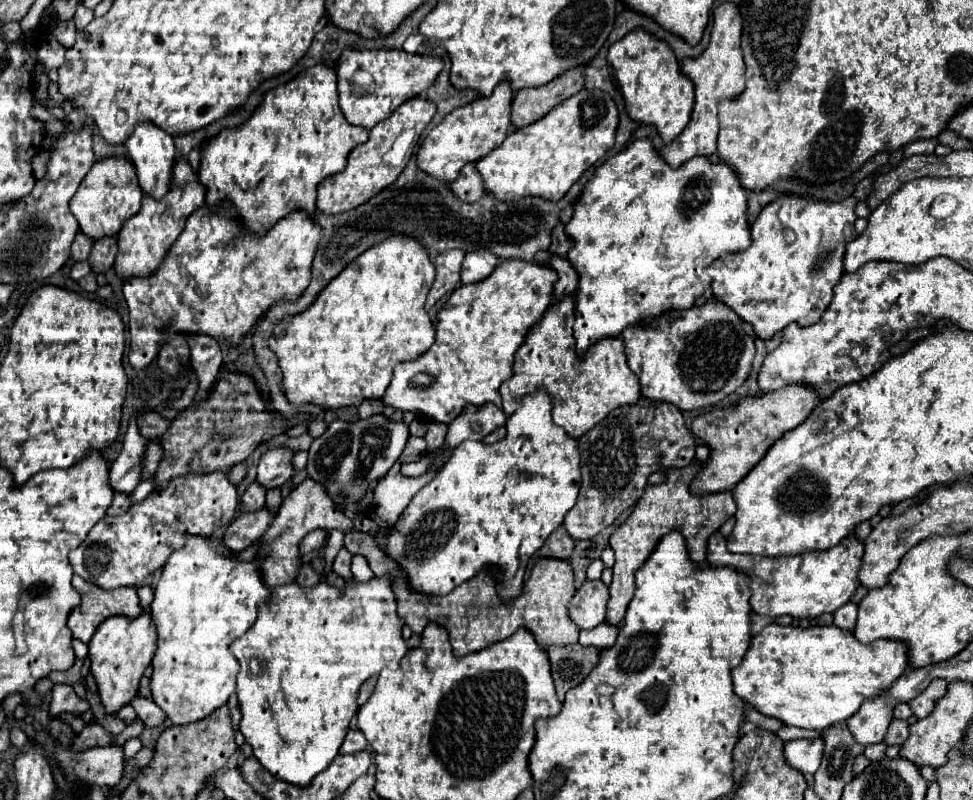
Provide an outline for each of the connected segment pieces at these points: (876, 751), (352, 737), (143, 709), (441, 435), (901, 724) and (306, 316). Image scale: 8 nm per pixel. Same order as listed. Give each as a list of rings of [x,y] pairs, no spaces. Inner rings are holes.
[[[880,742],[880,744],[870,744],[870,746],[866,746],[864,756],[866,756],[870,762],[878,762],[878,760],[884,758],[884,750],[886,750],[886,744],[884,744],[884,742]]]
[[[348,730],[348,736],[340,748],[340,754],[354,754],[360,750],[366,750],[368,742],[360,730]]]
[[[136,696],[136,698],[132,700],[132,708],[138,712],[138,718],[144,722],[146,728],[162,726],[164,720],[166,720],[166,714],[164,714],[152,700],[146,700],[146,698]]]
[[[432,422],[432,424],[430,424],[428,434],[424,436],[430,452],[442,446],[442,442],[444,442],[444,438],[446,438],[446,430],[448,430],[448,426],[444,426],[444,424],[440,424],[440,422]]]
[[[892,720],[890,726],[888,726],[888,732],[886,732],[884,742],[888,746],[892,746],[892,744],[898,744],[900,746],[906,738],[908,738],[908,722],[906,720]]]
[[[392,236],[372,246],[348,264],[328,288],[320,292],[310,310],[284,318],[272,332],[268,348],[276,354],[282,370],[282,390],[290,404],[318,404],[326,410],[360,406],[362,400],[382,398],[398,362],[424,354],[434,344],[434,324],[424,310],[424,300],[434,282],[434,264],[424,246],[412,238]]]

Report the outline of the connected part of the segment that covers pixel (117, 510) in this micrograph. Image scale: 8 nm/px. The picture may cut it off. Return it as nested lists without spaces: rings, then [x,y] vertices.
[[[116,494],[112,500],[112,506],[108,506],[108,516],[124,514],[126,510],[130,510],[130,498],[126,494]]]

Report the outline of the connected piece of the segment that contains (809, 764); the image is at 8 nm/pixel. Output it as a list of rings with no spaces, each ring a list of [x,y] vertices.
[[[822,738],[784,742],[784,756],[786,756],[788,766],[802,772],[806,776],[806,780],[810,780],[814,776],[814,772],[818,770],[820,760],[822,760],[822,752],[824,752]]]

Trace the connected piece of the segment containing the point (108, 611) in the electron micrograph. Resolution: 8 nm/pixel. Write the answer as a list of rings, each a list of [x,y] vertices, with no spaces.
[[[74,576],[72,578],[72,586],[82,594],[82,600],[84,604],[76,610],[72,610],[70,618],[68,618],[68,628],[72,630],[72,638],[88,644],[92,634],[96,632],[96,628],[110,616],[128,616],[128,618],[138,618],[144,610],[138,602],[138,594],[136,594],[136,588],[116,588],[116,590],[102,590],[98,588],[96,584],[86,584],[80,576]]]

